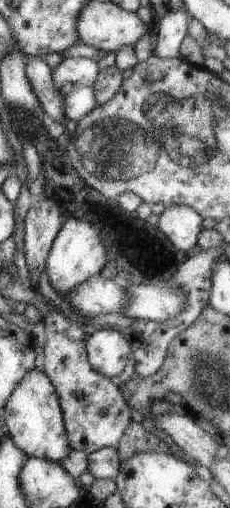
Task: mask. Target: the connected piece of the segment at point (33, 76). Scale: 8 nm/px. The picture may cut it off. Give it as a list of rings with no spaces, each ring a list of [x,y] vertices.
[[[27,56],[25,58],[26,78],[32,83],[36,98],[44,115],[56,122],[66,123],[64,116],[64,96],[58,94],[52,80],[52,69],[43,57]]]

